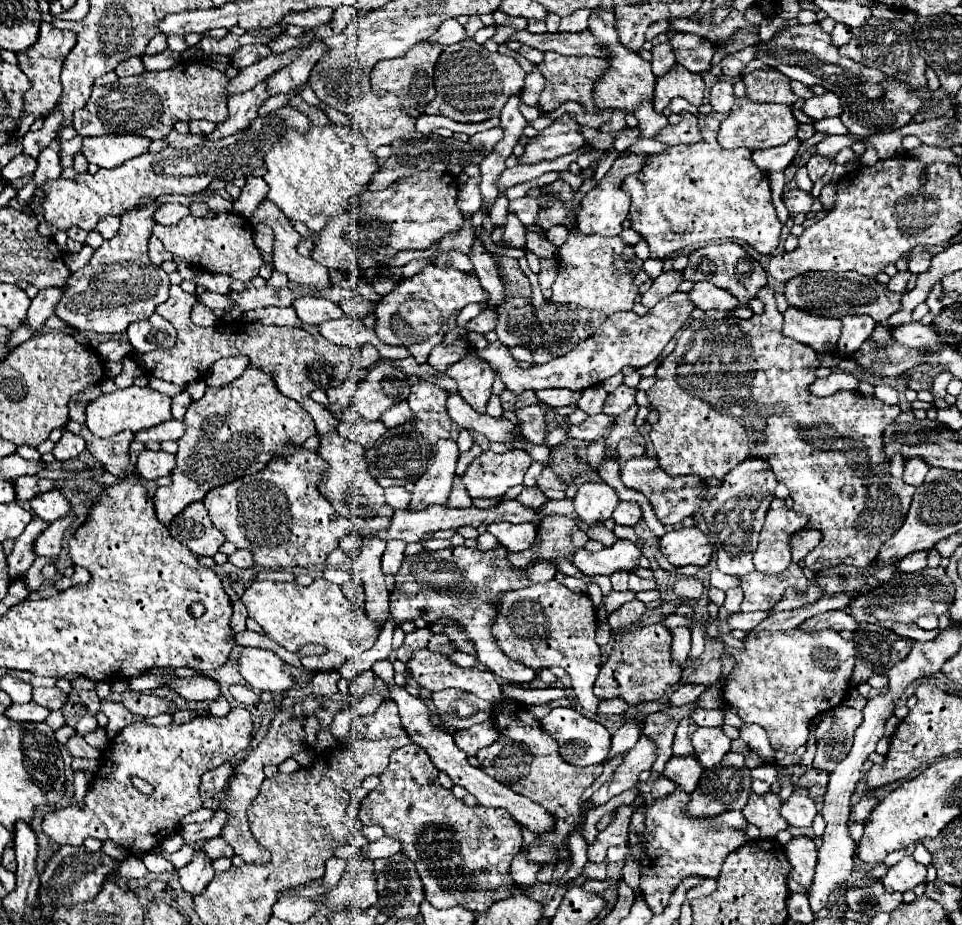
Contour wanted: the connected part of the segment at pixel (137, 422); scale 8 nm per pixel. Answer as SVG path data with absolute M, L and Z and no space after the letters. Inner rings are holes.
M128 387L128 389L116 389L114 393L100 395L96 401L88 403L86 407L86 425L88 429L98 437L112 437L120 431L140 431L154 427L158 423L164 423L172 419L170 415L170 395L154 391L150 387Z

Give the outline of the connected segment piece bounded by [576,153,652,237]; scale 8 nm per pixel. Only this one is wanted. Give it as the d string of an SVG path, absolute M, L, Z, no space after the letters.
M632 153L630 157L624 159L616 159L614 165L610 167L610 171L606 173L606 177L584 195L584 199L580 201L582 207L578 207L578 229L584 235L604 235L604 237L612 237L612 235L620 235L622 233L622 221L628 217L628 207L630 207L630 195L626 195L620 185L622 181L630 175L630 173L638 173L640 167L644 167L646 159L650 159L652 155L636 155Z

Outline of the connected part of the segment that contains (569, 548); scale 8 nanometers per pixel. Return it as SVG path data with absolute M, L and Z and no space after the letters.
M552 515L552 519L544 519L544 523L538 527L540 533L534 541L534 545L522 553L510 553L510 563L514 567L526 567L534 557L542 557L542 559L566 559L572 561L574 559L574 551L584 549L588 535L574 523L574 519L564 517L564 515Z

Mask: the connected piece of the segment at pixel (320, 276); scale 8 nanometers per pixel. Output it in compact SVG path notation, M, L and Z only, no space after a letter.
M264 199L262 201L262 207L258 207L258 211L254 211L254 215L250 217L250 221L254 225L262 223L262 225L268 225L272 231L274 231L274 249L272 249L272 255L274 255L274 269L276 271L282 271L288 275L290 279L290 287L294 285L314 285L314 287L328 287L330 285L330 277L328 277L328 269L324 269L324 265L316 263L314 259L306 259L302 257L300 253L296 253L296 247L300 243L300 235L298 231L292 227L290 219L286 219L282 215L282 209L274 207L274 203L270 203L270 199Z

